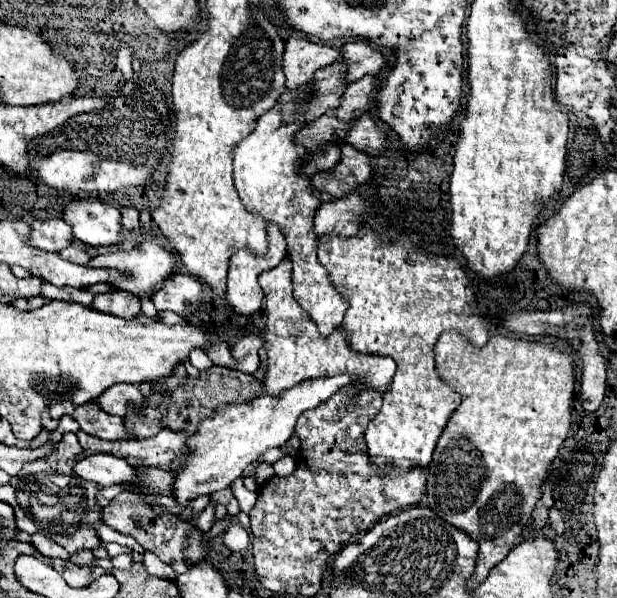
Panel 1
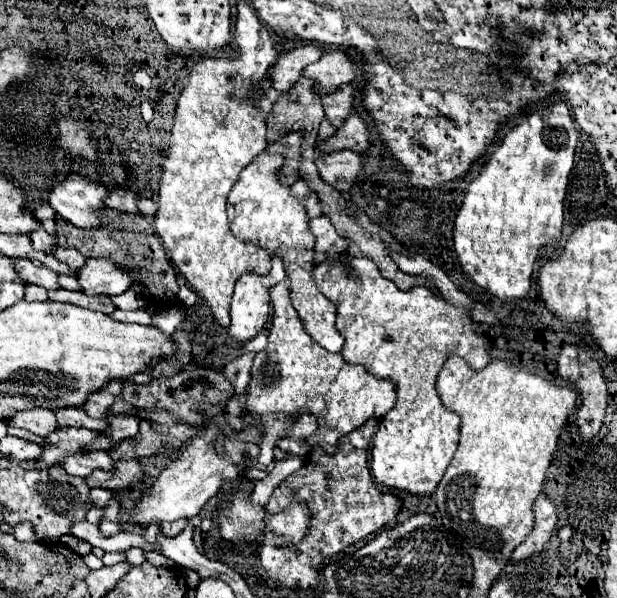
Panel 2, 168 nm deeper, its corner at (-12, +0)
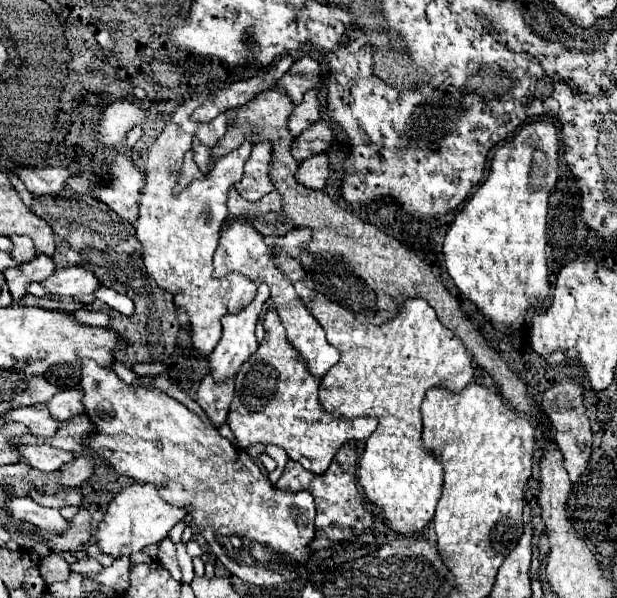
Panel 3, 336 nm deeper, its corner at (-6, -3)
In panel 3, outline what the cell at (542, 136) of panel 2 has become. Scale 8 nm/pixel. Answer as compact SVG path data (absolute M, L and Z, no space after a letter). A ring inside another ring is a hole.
M532 122L522 126L508 142L504 142L492 158L490 174L472 194L466 206L456 214L446 238L444 258L446 270L458 290L478 306L490 324L502 334L514 334L524 326L528 310L538 306L550 294L546 264L546 212L548 198L556 186L558 174L558 128L552 122Z

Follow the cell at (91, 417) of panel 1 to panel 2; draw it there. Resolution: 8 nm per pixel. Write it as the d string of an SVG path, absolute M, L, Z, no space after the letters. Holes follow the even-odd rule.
M80 407L56 409L56 417L58 417L58 427L86 427L92 431L104 431L110 425L106 419L88 417L88 413L84 413L84 409Z

